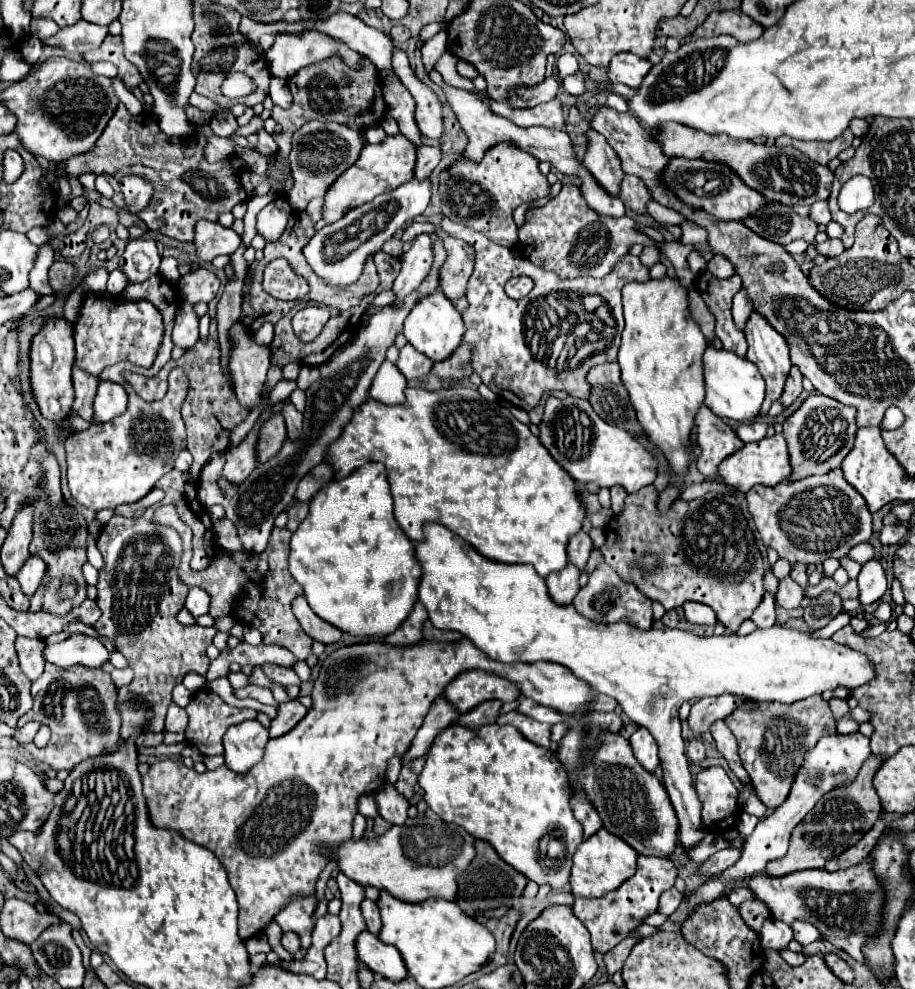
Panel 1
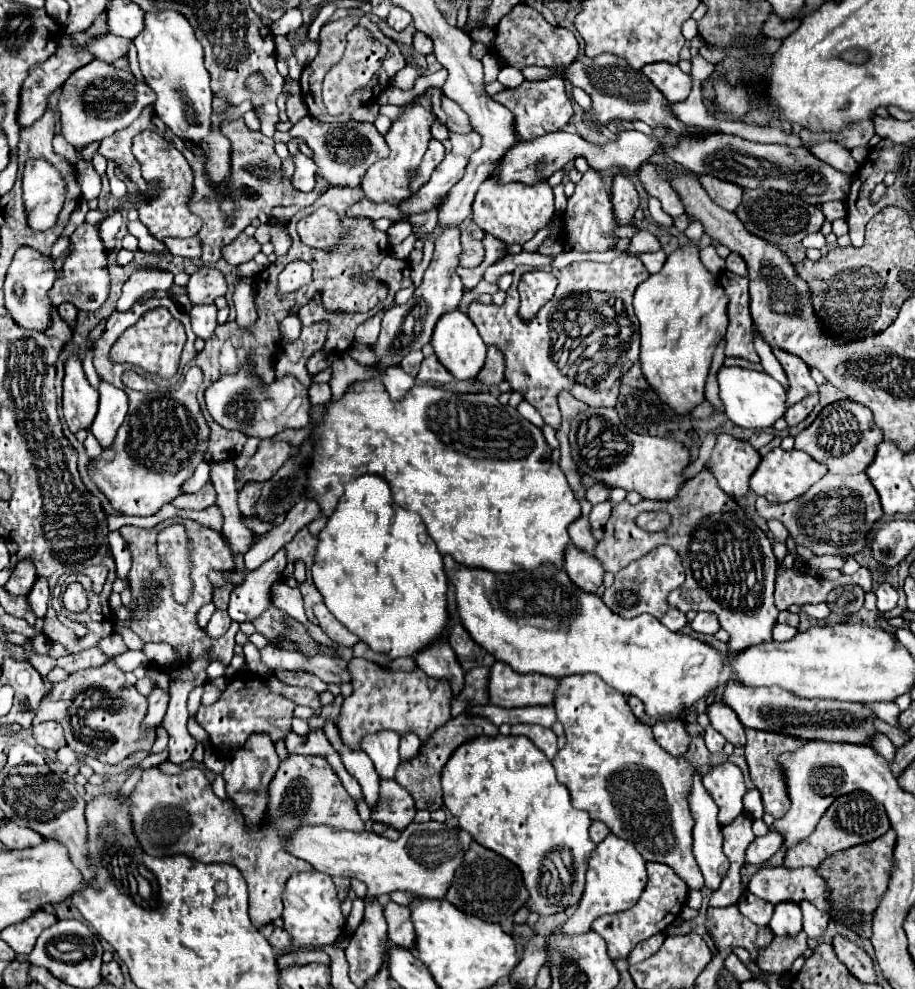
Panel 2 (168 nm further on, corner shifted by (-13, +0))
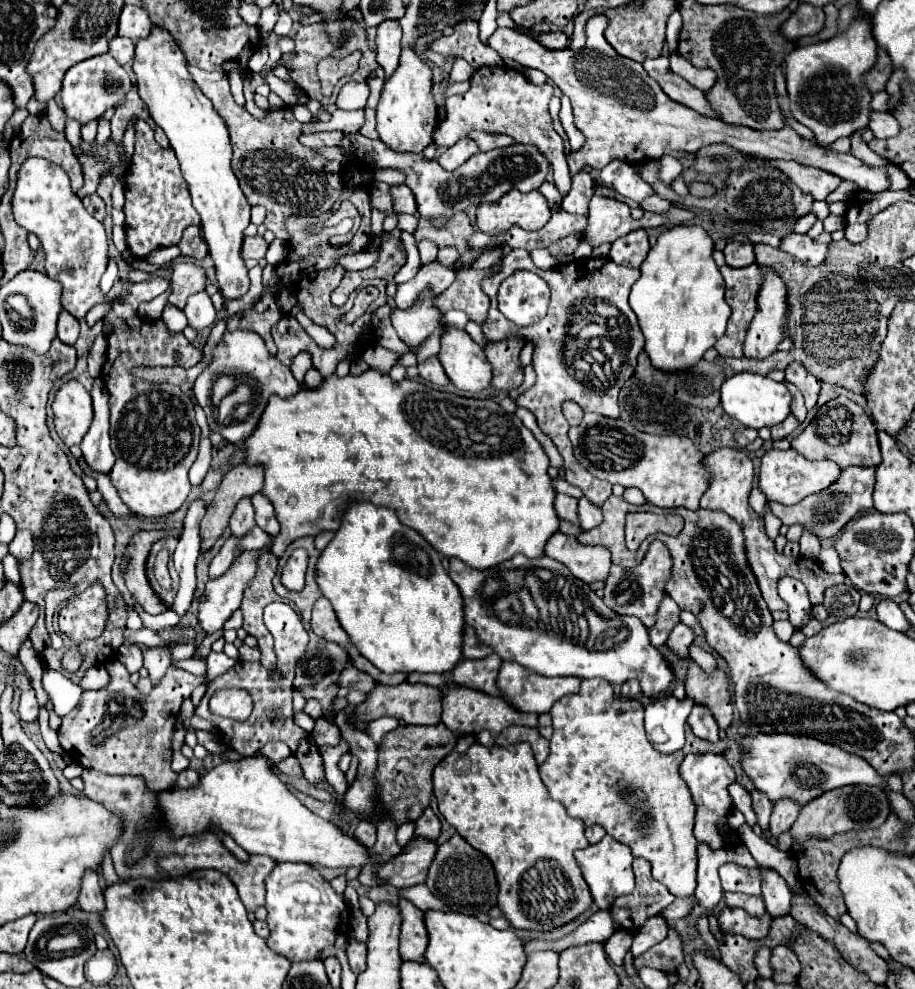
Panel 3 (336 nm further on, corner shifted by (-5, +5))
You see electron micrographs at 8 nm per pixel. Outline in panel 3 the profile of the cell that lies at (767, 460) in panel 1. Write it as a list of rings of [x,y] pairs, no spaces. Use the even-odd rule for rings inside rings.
[[[769,449],[761,457],[761,471],[759,471],[759,489],[765,493],[767,501],[777,501],[783,505],[795,505],[803,497],[811,493],[819,493],[821,489],[827,489],[837,477],[839,477],[839,465],[833,461],[809,461],[795,449],[787,451],[775,451]]]

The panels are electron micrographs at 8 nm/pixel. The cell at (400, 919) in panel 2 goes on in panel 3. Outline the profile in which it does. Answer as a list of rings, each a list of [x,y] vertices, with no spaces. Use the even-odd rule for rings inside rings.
[[[399,901],[401,911],[401,935],[399,935],[399,955],[401,959],[423,961],[423,951],[427,947],[427,929],[423,923],[423,911],[411,901]]]

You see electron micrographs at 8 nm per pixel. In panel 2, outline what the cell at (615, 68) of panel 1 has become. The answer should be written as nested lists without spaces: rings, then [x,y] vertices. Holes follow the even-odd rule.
[[[653,62],[643,68],[645,76],[669,98],[669,102],[683,102],[691,92],[691,76],[683,74],[679,66],[669,62]]]

